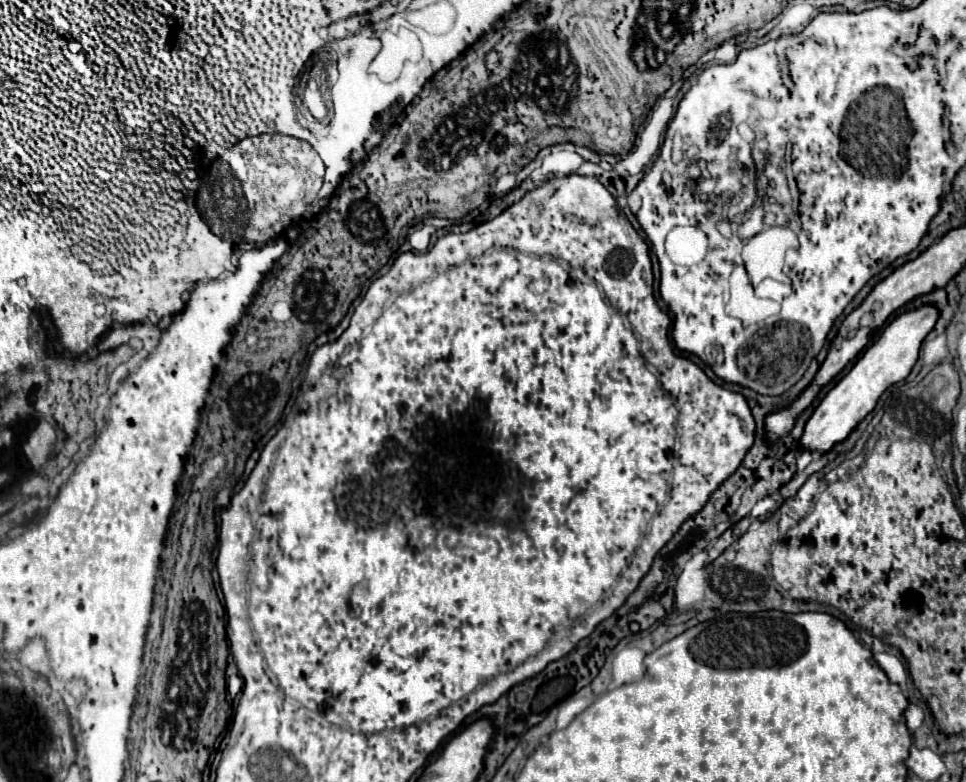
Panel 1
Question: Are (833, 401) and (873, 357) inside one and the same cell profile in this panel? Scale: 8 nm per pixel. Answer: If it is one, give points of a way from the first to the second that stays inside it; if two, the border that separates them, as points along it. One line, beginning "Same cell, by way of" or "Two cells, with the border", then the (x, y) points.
Same cell, by way of (840, 400)

